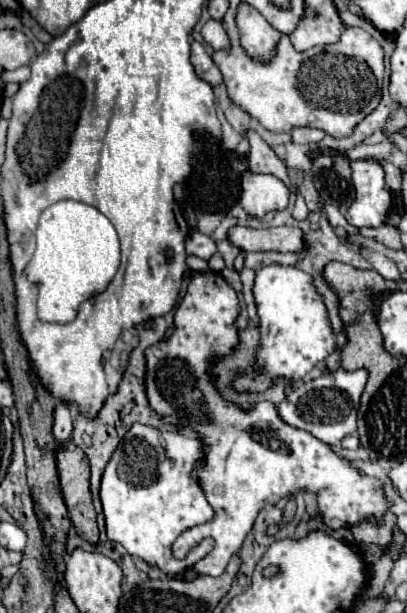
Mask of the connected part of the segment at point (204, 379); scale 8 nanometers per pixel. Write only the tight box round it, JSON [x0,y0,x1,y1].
[146,272,390,576]

